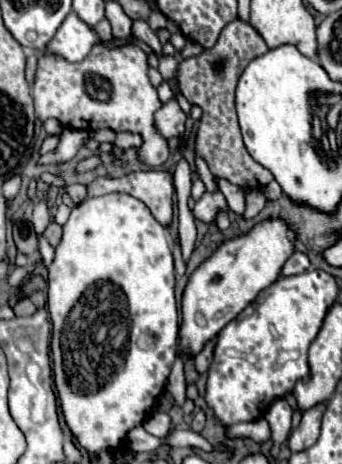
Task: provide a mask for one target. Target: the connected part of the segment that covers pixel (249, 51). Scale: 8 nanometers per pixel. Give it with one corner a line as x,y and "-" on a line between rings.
234,19
232,23
224,27
218,43
212,49
206,49
198,57
184,59
178,67
178,85
182,95
190,103
196,103
202,107
202,119
196,131
194,153
208,163
210,171
216,177
224,177
242,189
252,189
252,187
262,189
274,179
272,173
266,171
260,163
256,163
246,151
246,145
240,135
238,119
236,119
236,107
234,107
234,89
242,71
252,59
264,55
266,51
268,51
268,45
250,27
250,23

